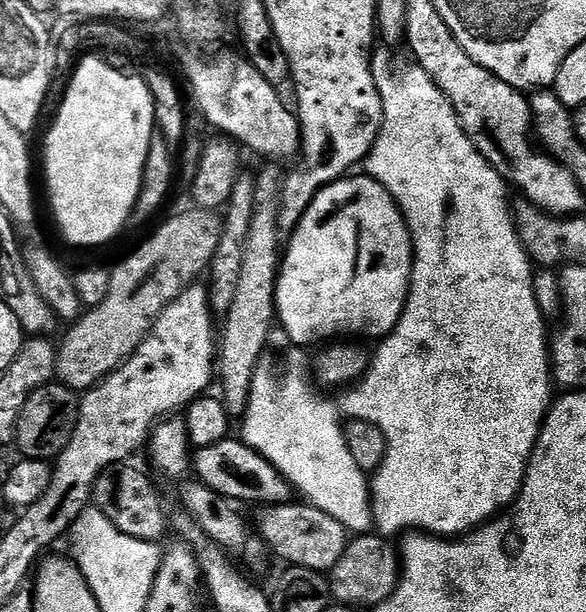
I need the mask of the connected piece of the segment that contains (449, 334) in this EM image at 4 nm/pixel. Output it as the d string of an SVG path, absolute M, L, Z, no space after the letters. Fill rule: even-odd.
M392 153L392 161L384 161L384 177L400 177L400 185L408 185L408 193L400 195L396 206L403 211L404 222L412 236L412 284L399 323L379 342L380 350L371 358L368 372L359 384L347 390L349 393L344 405L356 413L354 415L359 420L377 425L388 440L388 454L370 485L375 528L384 535L423 531L445 539L456 539L493 520L499 509L507 510L520 494L528 461L550 408L548 396L554 390L550 337L544 334L546 321L535 299L534 265L516 234L513 206L508 206L509 186L487 159L464 161L464 153Z

